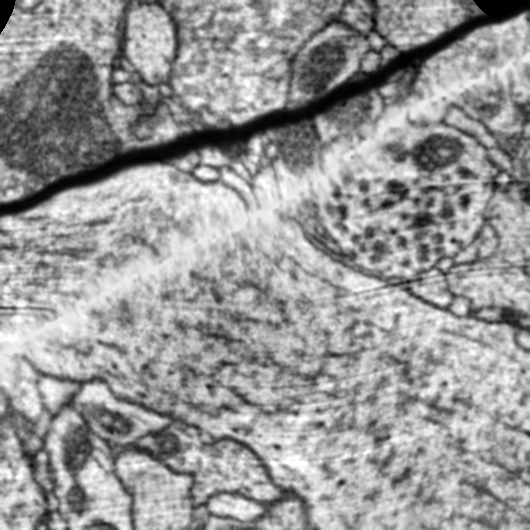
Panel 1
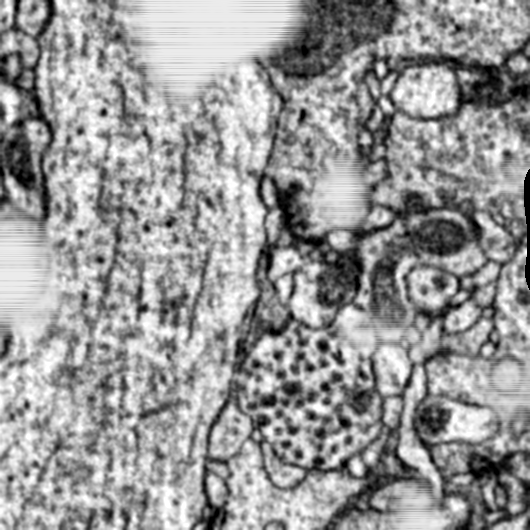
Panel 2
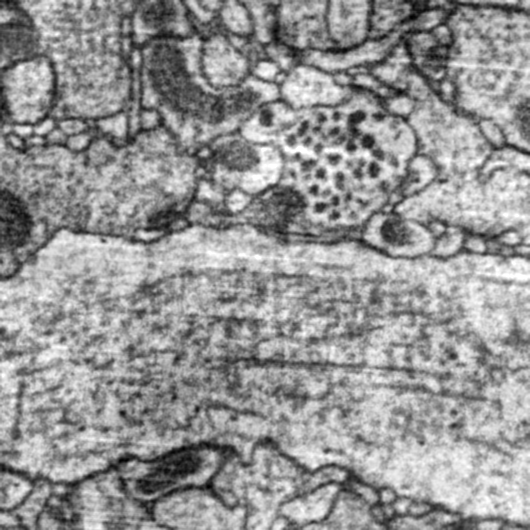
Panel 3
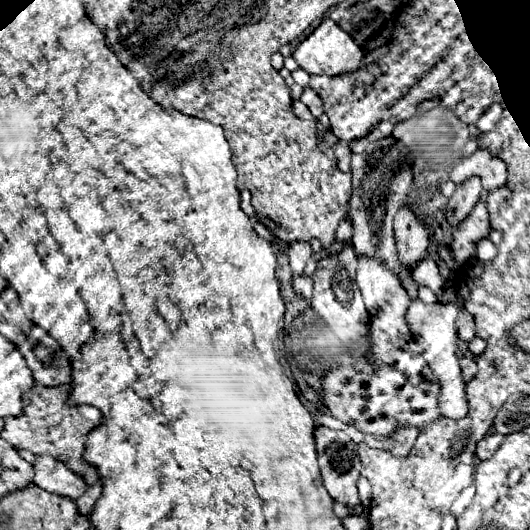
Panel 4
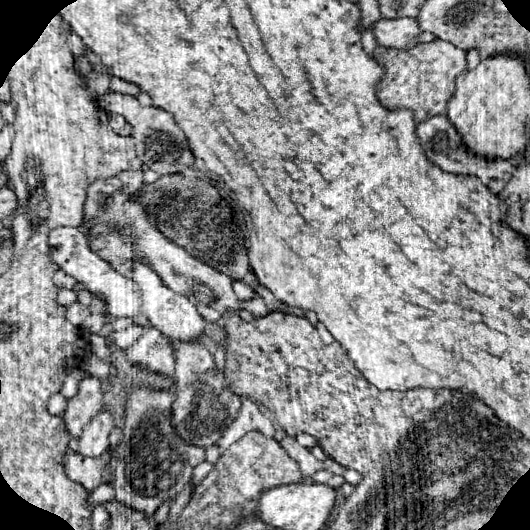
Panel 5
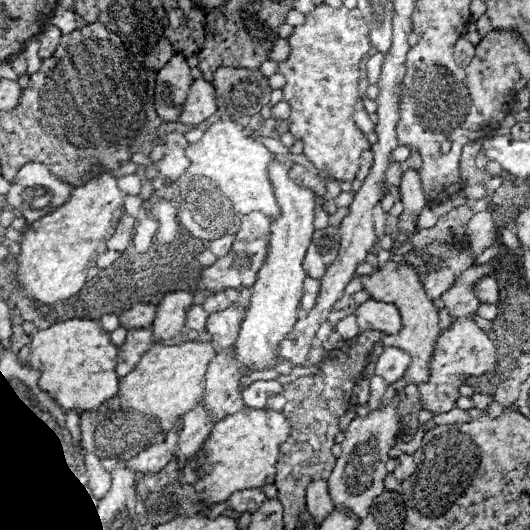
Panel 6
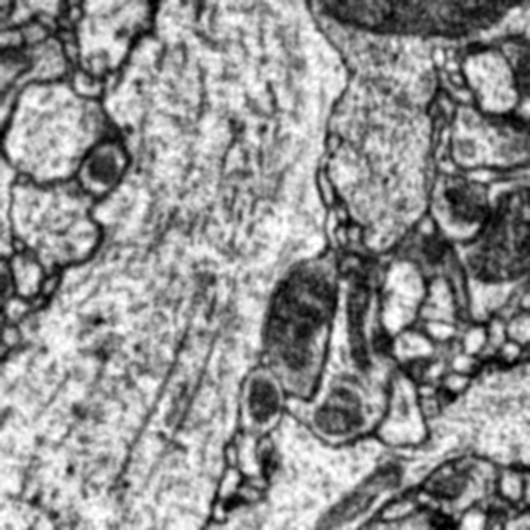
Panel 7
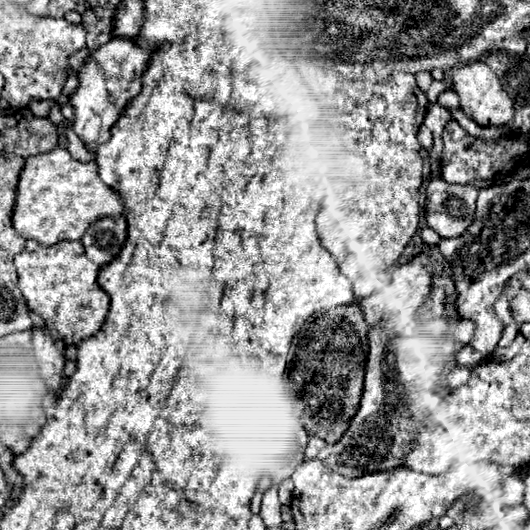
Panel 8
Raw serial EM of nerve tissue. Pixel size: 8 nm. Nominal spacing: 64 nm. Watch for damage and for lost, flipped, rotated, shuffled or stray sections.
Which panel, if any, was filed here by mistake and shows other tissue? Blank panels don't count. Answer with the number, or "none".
6

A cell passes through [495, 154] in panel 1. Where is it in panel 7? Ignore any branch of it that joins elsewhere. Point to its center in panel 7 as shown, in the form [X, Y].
[429, 406]

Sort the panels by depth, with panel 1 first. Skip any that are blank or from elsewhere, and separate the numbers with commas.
1, 2, 3, 4, 5, 7, 8

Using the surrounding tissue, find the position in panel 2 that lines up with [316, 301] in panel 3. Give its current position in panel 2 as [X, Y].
[176, 346]

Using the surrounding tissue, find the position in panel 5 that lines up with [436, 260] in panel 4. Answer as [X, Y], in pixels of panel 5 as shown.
[115, 356]

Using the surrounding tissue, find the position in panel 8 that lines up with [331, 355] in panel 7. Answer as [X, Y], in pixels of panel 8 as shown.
[363, 393]

